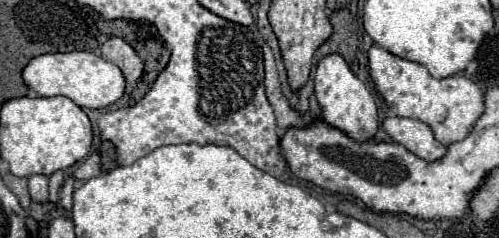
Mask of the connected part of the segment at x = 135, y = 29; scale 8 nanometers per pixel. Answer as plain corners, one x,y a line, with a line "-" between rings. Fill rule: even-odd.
99,17
97,27
105,35
123,37
139,53
139,57
143,59
143,63
145,63
143,77
141,77
139,85
131,91
131,101
133,103
139,101
151,89
157,75
165,69
165,65
169,61
169,51
163,45
161,35
147,21
125,21
125,19
105,21
105,19

